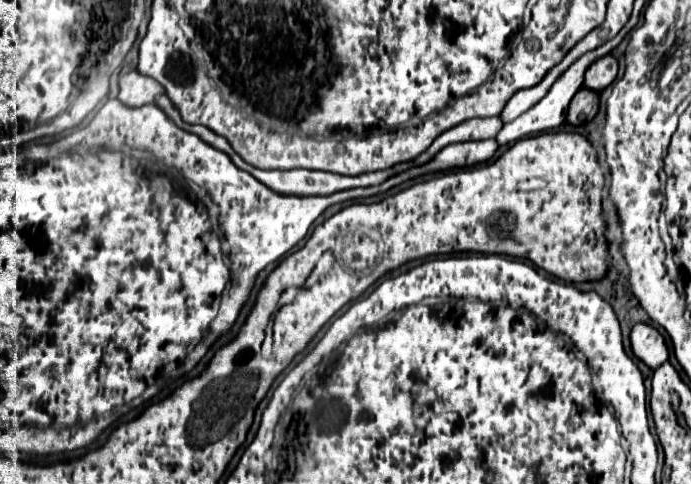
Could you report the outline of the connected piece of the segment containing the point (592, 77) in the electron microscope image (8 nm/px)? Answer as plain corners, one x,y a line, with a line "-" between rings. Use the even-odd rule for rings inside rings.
607,54
603,58
599,58
589,70
587,70
587,76
585,76
585,86
595,90
595,92
601,92
605,90
617,76
617,70
619,70
619,64
617,64
617,58

